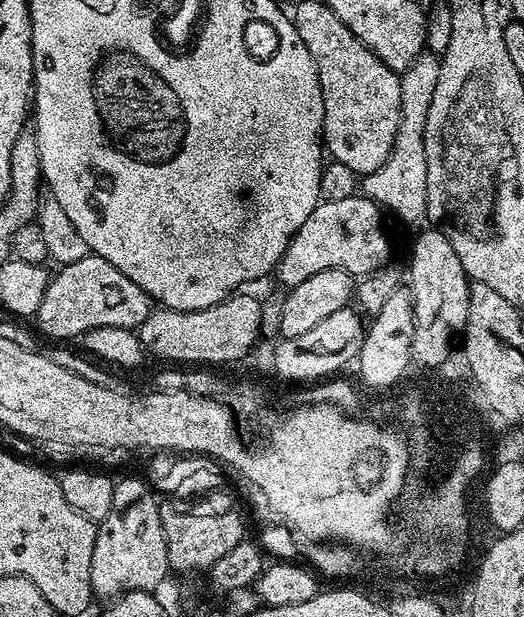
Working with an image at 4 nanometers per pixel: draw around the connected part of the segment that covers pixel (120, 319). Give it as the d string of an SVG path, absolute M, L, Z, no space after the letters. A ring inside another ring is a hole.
M88 253L82 260L65 262L59 267L57 274L53 273L48 280L46 292L43 293L42 304L38 312L34 315L34 322L37 322L39 330L50 338L76 338L79 339L88 330L94 328L139 328L146 320L146 316L151 314L154 309L152 297L130 276L118 272L114 264L102 260L102 256L94 253Z

